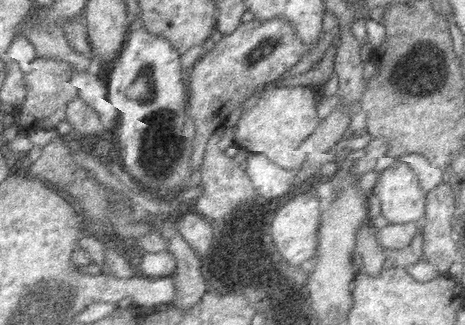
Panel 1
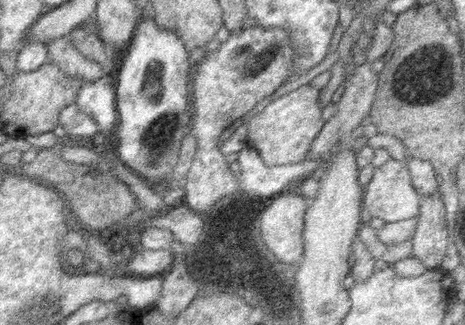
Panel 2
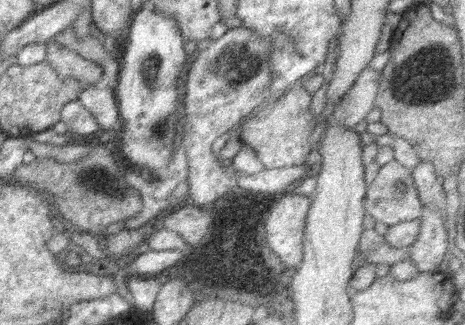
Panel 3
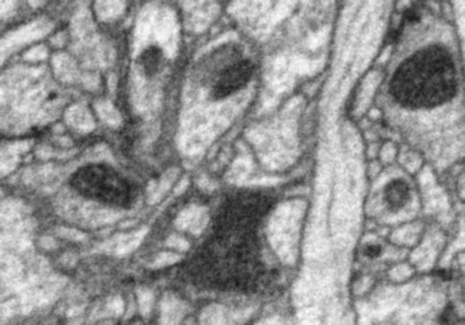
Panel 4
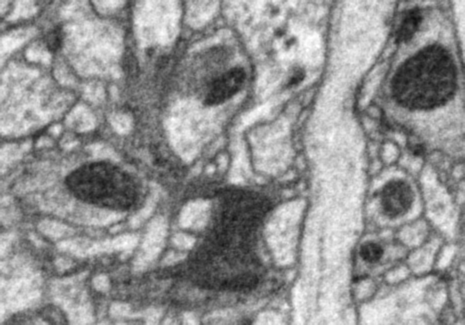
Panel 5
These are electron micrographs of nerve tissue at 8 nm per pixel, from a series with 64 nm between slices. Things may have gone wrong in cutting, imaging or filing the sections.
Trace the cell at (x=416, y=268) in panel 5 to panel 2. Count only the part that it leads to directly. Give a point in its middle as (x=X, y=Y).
(x=430, y=246)

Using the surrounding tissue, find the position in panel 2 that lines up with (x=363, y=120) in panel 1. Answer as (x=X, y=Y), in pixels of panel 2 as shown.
(x=369, y=121)

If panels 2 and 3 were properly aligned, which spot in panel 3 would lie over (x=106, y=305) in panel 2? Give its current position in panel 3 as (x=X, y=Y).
(x=108, y=303)

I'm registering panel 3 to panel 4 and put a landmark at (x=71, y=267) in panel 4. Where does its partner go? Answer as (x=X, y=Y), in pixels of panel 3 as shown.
(x=71, y=267)

